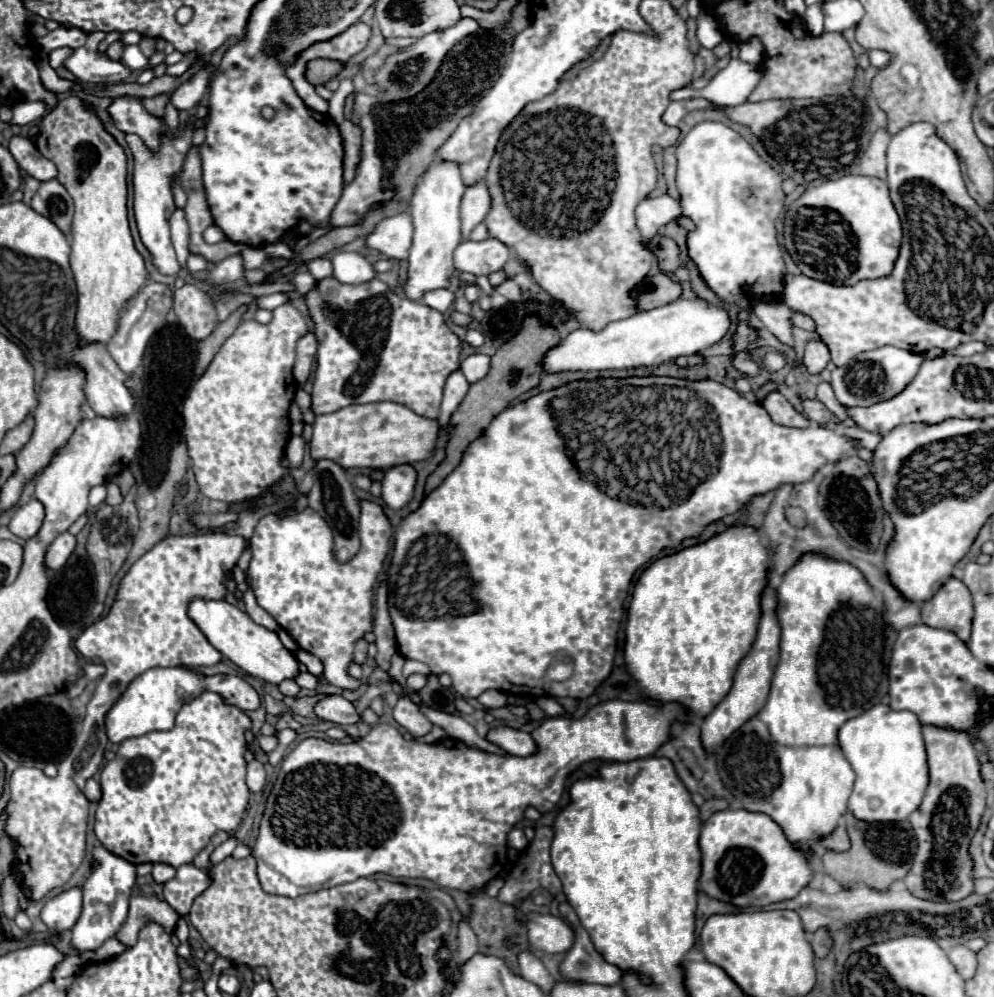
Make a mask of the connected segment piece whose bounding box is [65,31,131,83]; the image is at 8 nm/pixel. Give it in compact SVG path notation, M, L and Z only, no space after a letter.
M103 31L91 33L87 43L65 61L65 67L83 83L121 83L131 75L131 69L123 61L113 61L107 53L97 51L101 37L105 37Z

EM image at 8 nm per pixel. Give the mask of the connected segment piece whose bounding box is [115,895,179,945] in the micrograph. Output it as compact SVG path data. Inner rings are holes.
M135 895L131 897L129 917L115 937L123 945L135 945L141 927L151 921L159 923L167 933L173 933L177 917L179 917L177 911L167 901L161 901L157 897L147 897L147 895Z

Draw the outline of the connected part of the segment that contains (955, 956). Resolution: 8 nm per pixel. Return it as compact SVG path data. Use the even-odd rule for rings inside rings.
M955 945L951 951L949 951L949 959L955 963L959 975L963 979L971 979L975 975L975 969L977 969L977 955L965 947L965 945Z

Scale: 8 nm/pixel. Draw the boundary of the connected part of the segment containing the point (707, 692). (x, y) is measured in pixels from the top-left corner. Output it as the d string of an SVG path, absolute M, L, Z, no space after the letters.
M733 525L729 529L725 529L723 533L713 535L711 539L697 543L693 547L685 547L673 555L665 555L657 561L653 561L639 577L635 589L633 589L633 599L629 603L629 615L627 615L627 643L625 643L625 663L629 673L635 677L635 681L639 683L639 687L643 689L643 695L647 699L657 699L661 703L665 701L679 701L685 707L689 707L689 715L687 717L705 717L721 699L723 695L727 695L727 691L731 689L733 683L733 675L735 669L739 665L739 661L749 653L755 635L757 635L757 625L761 619L761 595L763 589L767 587L767 575L769 575L769 549L763 547L761 543L761 535L757 527L749 527L749 525Z

